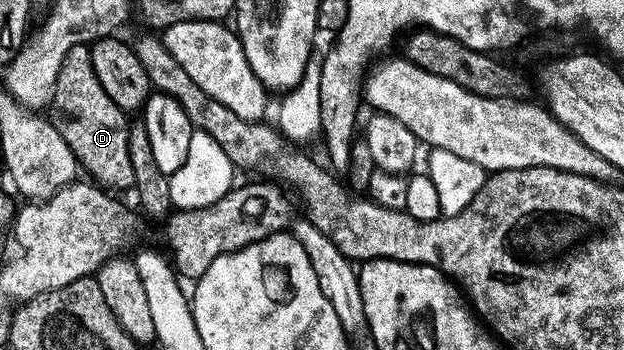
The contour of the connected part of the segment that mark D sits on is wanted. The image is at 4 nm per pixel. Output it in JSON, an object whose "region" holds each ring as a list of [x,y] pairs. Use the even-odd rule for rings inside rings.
{"region":[[[64,59],[56,78],[54,103],[68,114],[69,123],[62,127],[64,140],[82,167],[84,163],[85,169],[92,171],[91,178],[108,189],[131,188],[134,184],[134,165],[130,165],[128,152],[130,123],[124,120],[127,119],[125,112],[120,111],[110,97],[106,97],[106,89],[102,89],[92,63],[84,63],[84,59]]]}

